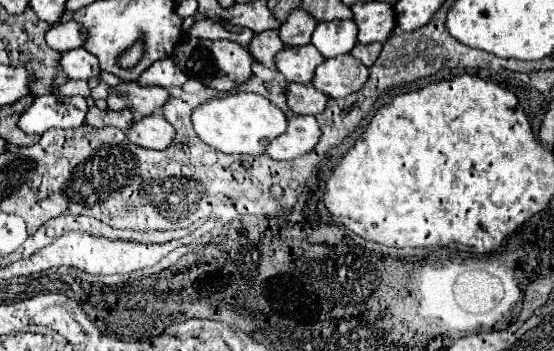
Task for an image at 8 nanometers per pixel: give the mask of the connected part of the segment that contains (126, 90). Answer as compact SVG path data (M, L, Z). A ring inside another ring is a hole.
M130 81L110 87L106 103L108 109L112 111L130 109L138 117L146 117L152 115L156 109L160 109L168 97L170 95L164 87L142 87L140 83Z

